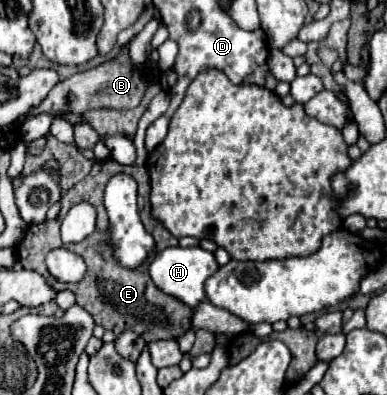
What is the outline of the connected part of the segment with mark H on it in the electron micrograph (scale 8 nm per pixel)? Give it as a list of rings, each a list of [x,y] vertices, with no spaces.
[[[176,246],[176,248],[166,248],[166,250],[162,250],[162,252],[156,254],[156,258],[154,258],[152,264],[150,264],[150,276],[152,276],[154,284],[156,284],[162,292],[178,298],[180,302],[184,302],[184,304],[190,306],[190,308],[196,308],[200,302],[206,300],[204,282],[206,282],[218,268],[220,268],[220,264],[216,262],[216,258],[214,258],[212,252],[206,252],[206,250],[202,250],[200,246],[196,246],[196,248]]]

